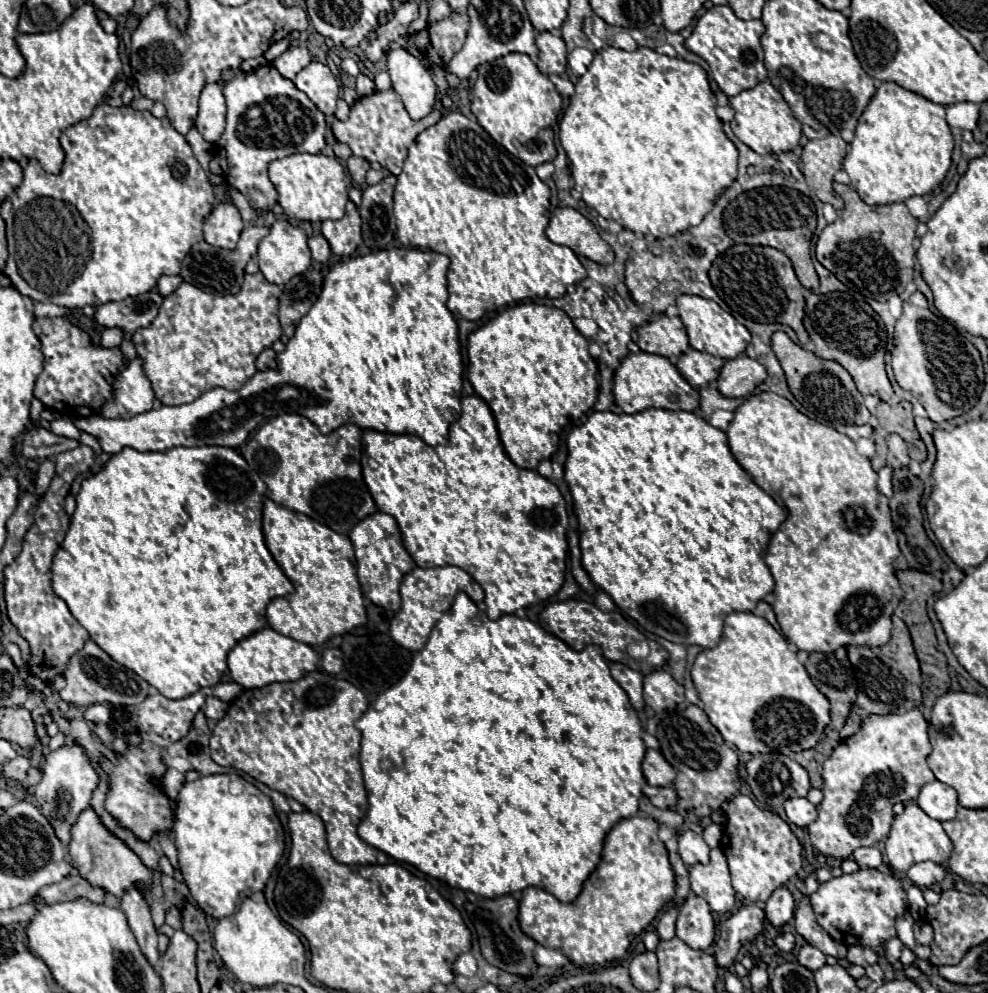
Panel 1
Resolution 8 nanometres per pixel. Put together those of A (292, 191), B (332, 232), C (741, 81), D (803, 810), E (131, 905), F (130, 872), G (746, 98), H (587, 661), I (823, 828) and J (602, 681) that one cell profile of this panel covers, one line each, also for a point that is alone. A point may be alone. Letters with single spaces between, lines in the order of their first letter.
A
B
C
D
E
F
G
H J
I

